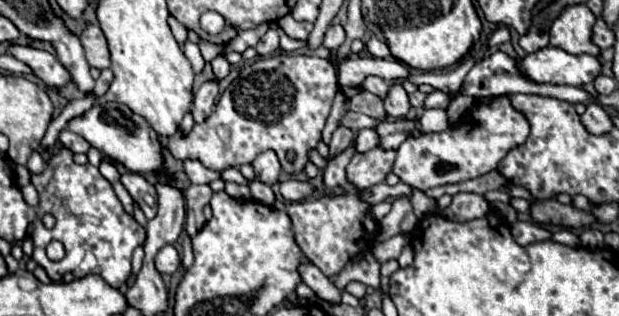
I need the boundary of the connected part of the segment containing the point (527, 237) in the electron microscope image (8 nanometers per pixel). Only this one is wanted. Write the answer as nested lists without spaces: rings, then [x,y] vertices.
[[[517,221],[515,225],[511,225],[511,233],[515,237],[515,241],[519,245],[529,245],[529,243],[537,243],[537,241],[547,241],[551,239],[551,231],[543,229],[537,223],[531,221]]]

